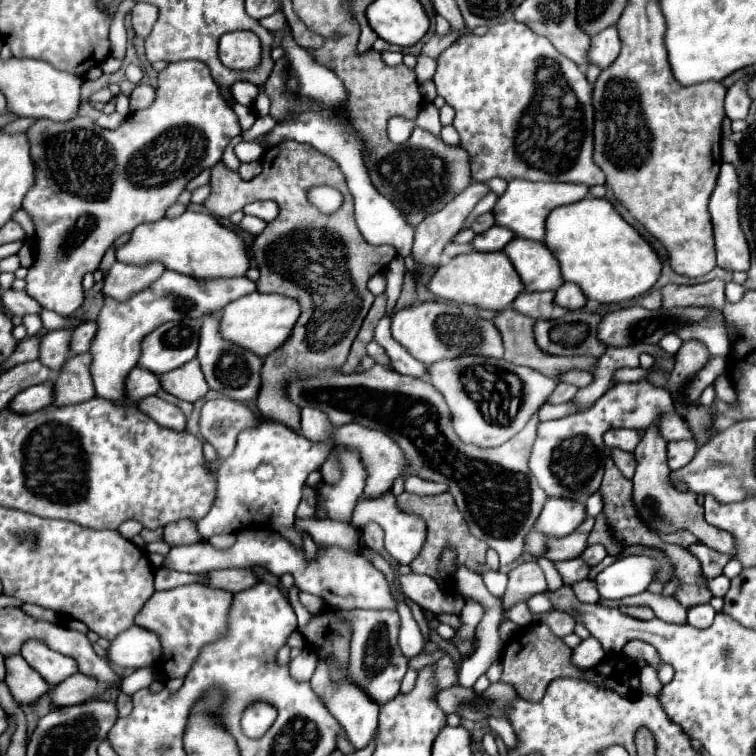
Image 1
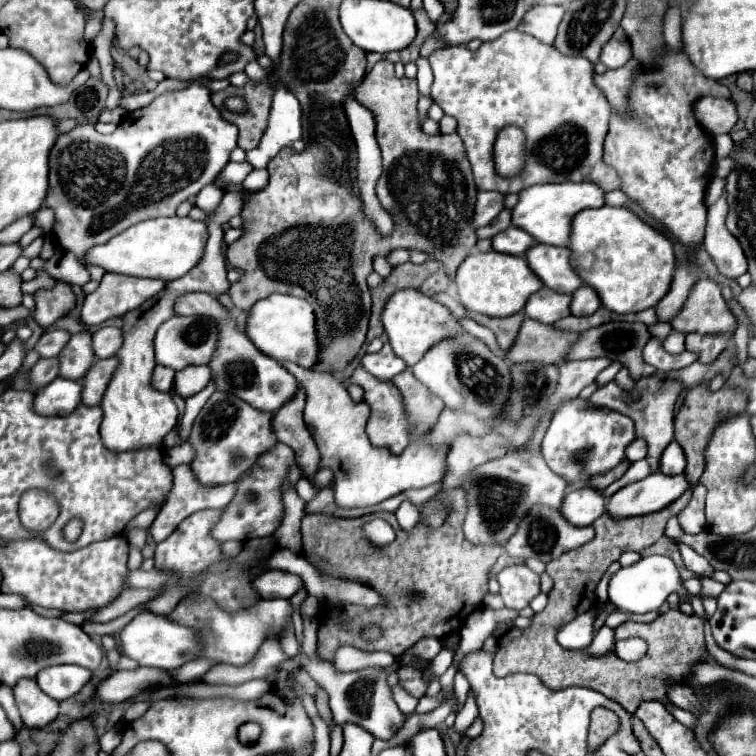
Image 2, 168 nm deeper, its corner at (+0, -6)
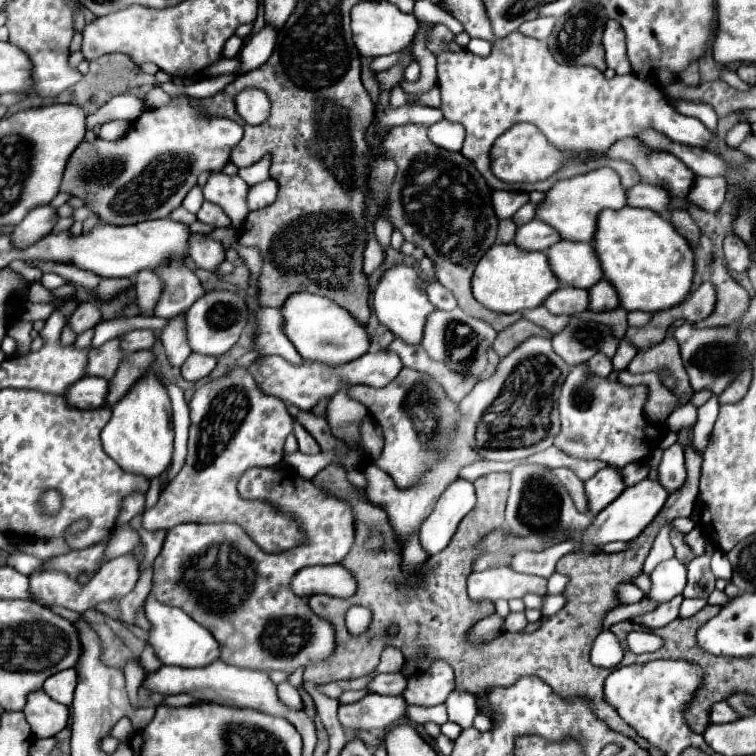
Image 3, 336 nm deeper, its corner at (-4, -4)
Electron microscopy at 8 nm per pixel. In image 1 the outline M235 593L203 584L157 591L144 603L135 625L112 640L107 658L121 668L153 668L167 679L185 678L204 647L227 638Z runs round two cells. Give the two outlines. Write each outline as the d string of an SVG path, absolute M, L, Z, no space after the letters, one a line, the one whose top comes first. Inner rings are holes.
M191 584L175 589L157 591L144 603L135 624L148 628L160 636L162 653L156 671L167 679L185 678L204 647L227 638L229 613L235 593L203 584Z
M135 624L112 640L107 658L121 668L153 668L159 662L162 646L156 632Z

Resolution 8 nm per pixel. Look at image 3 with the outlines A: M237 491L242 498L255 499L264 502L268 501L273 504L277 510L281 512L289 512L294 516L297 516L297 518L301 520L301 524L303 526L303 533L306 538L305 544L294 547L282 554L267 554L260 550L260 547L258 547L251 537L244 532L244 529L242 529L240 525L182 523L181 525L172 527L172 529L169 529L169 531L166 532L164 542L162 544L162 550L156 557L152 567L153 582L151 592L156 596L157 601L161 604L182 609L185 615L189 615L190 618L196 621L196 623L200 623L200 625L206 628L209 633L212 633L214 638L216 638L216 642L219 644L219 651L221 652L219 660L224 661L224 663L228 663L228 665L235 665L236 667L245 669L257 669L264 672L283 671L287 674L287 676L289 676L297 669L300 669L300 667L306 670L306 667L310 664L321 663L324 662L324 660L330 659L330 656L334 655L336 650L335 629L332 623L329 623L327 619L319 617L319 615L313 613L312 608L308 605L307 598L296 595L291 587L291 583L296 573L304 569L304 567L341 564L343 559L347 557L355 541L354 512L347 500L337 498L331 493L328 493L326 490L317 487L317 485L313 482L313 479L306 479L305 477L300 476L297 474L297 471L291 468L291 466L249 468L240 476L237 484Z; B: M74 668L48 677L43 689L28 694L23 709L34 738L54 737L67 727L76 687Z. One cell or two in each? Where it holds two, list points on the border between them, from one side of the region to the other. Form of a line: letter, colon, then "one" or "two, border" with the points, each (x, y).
A: one
B: two, border (42, 689), (52, 698), (69, 707)

